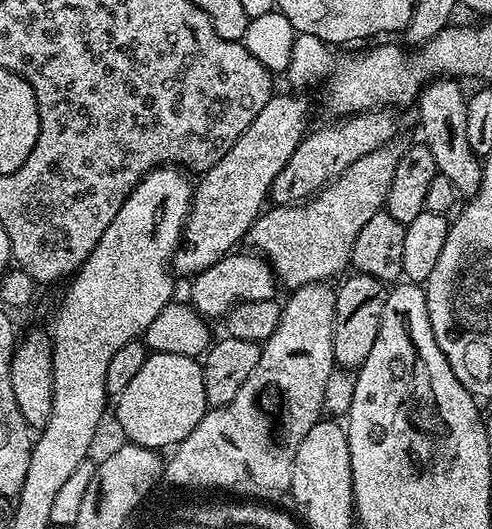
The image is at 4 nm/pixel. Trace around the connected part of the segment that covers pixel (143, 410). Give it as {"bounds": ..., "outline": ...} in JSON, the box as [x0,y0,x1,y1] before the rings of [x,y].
{"bounds":[114,353,209,449],"outline":[[[178,353],[149,354],[142,369],[138,369],[130,385],[115,400],[114,411],[115,407],[116,419],[127,442],[153,449],[175,448],[209,410],[203,366],[196,359],[178,357]]]}

